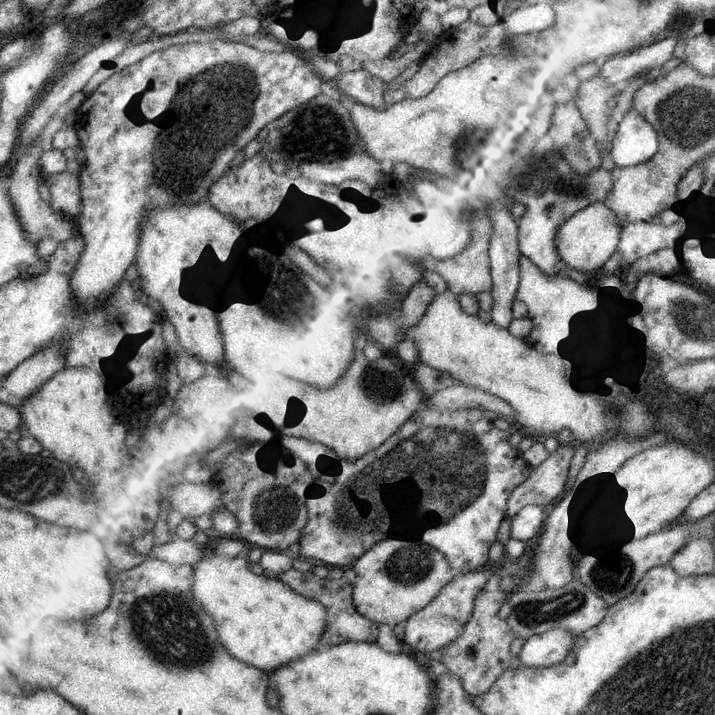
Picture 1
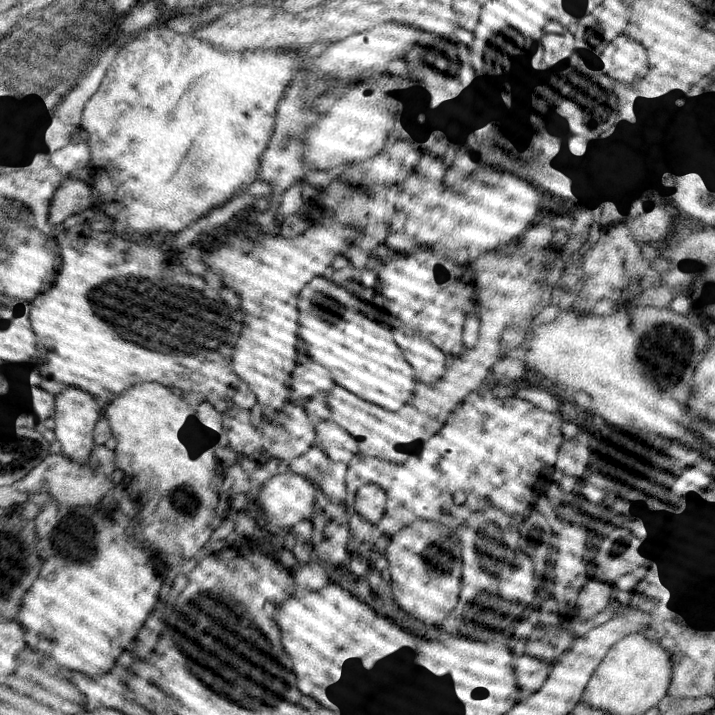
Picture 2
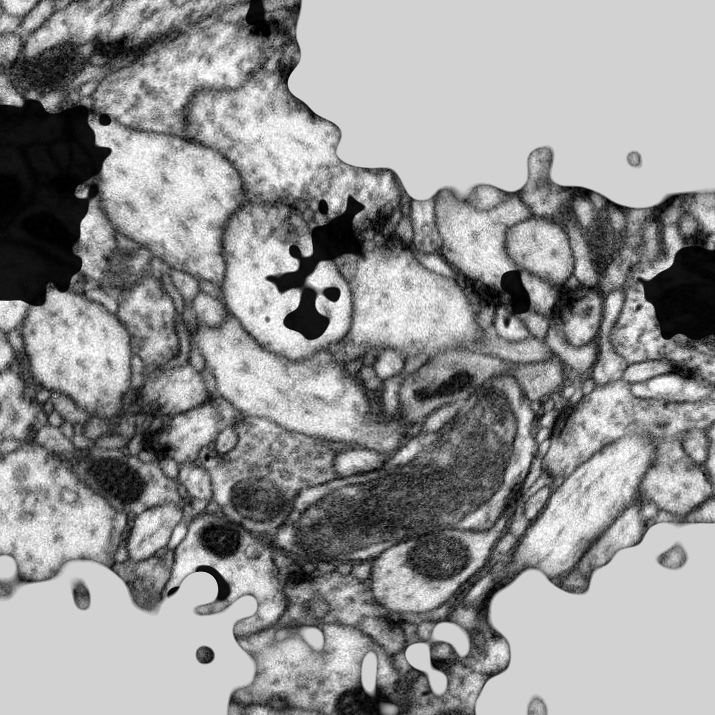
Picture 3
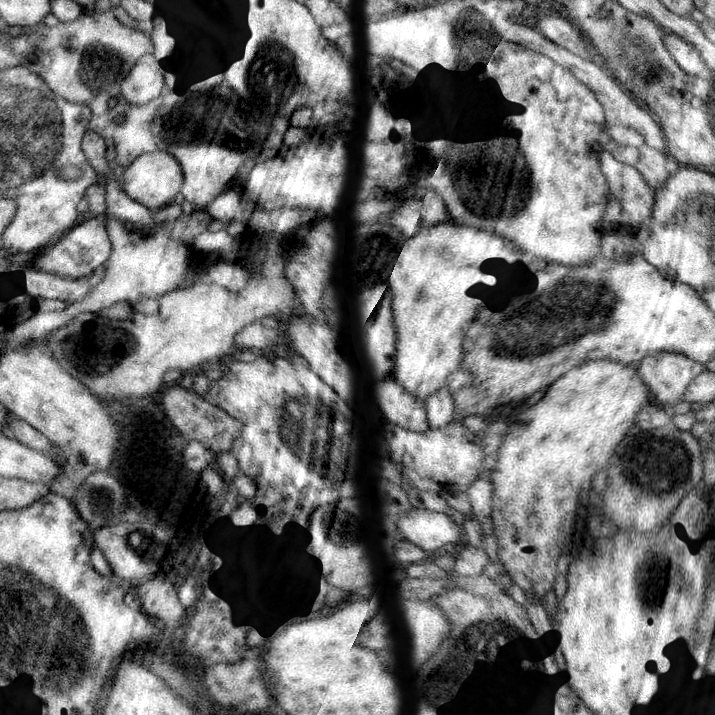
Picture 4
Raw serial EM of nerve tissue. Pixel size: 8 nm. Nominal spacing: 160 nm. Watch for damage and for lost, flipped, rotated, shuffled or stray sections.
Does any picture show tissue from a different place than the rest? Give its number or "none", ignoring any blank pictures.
none

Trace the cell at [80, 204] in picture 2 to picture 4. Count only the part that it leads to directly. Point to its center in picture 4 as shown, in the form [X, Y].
[631, 205]

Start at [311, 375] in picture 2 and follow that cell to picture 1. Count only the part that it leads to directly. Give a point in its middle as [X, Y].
[198, 404]

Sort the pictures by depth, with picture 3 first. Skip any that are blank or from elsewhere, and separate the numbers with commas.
3, 1, 4, 2

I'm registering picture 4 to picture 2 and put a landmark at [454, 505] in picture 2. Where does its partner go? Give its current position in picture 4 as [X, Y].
[331, 481]

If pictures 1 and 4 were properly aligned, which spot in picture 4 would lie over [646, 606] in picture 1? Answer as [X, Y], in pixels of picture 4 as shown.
[62, 541]

